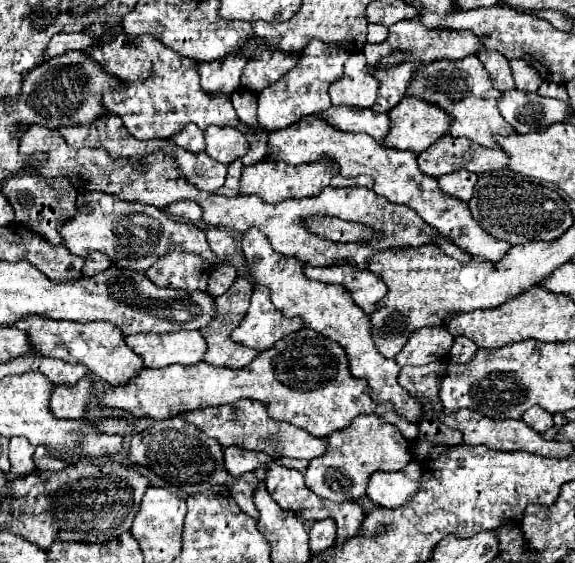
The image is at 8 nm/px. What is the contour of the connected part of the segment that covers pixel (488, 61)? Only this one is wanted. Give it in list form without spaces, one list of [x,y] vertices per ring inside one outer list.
[[[480,50],[476,56],[480,58],[482,66],[488,70],[488,74],[492,78],[492,86],[496,90],[506,92],[506,90],[514,90],[516,88],[510,64],[500,52],[484,52],[484,50]]]

